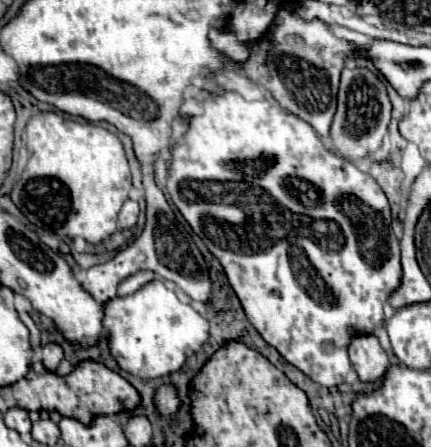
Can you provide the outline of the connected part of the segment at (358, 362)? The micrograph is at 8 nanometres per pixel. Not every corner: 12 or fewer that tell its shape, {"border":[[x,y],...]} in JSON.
{"border":[[356,334],[348,354],[360,380],[382,378],[390,364],[374,334]]}

